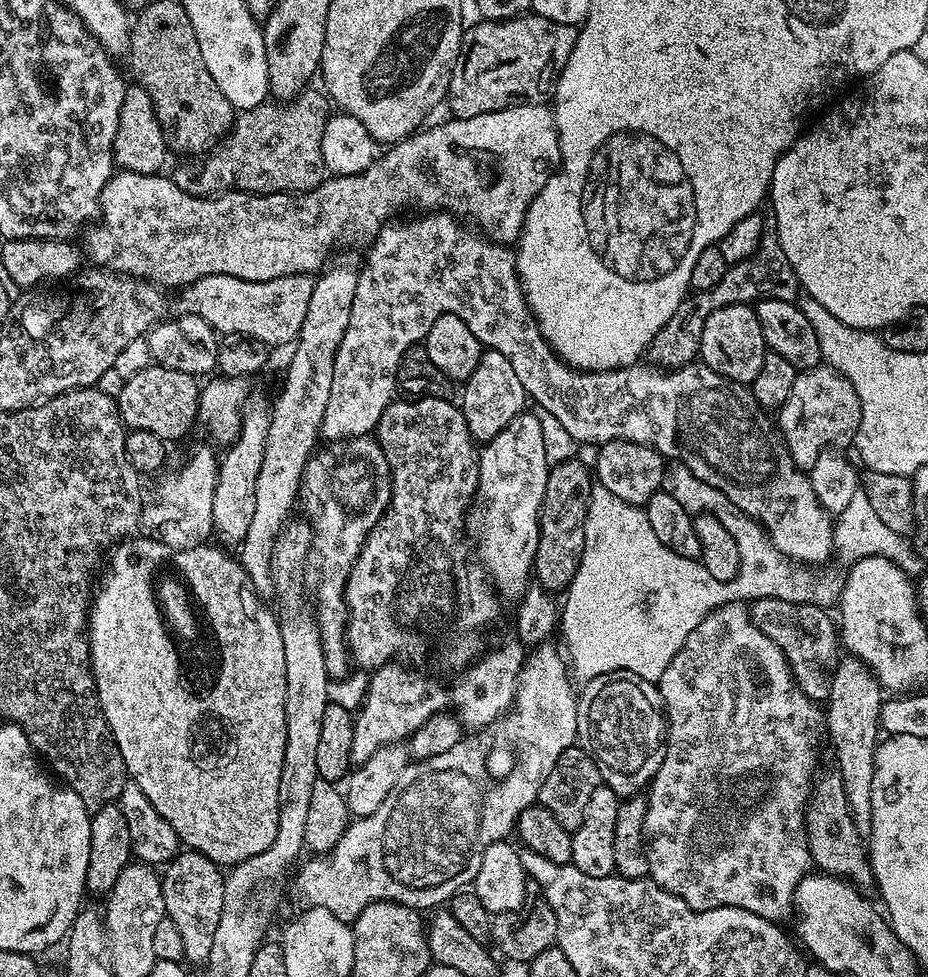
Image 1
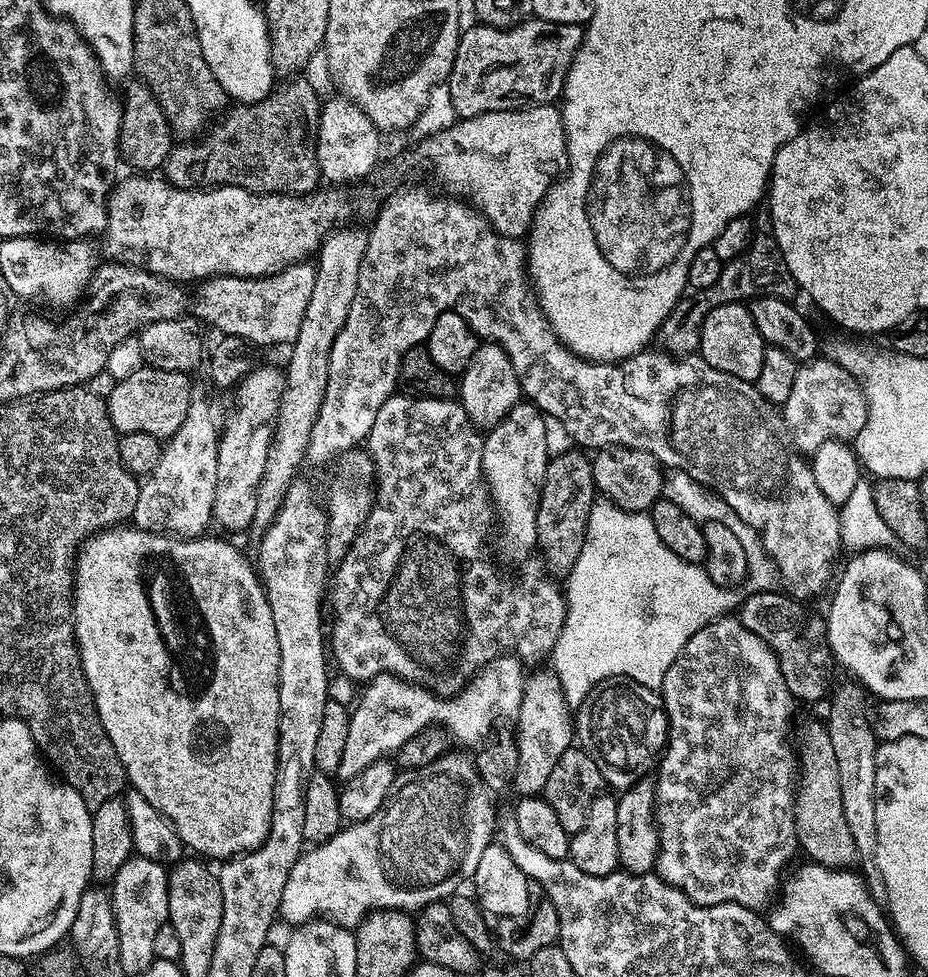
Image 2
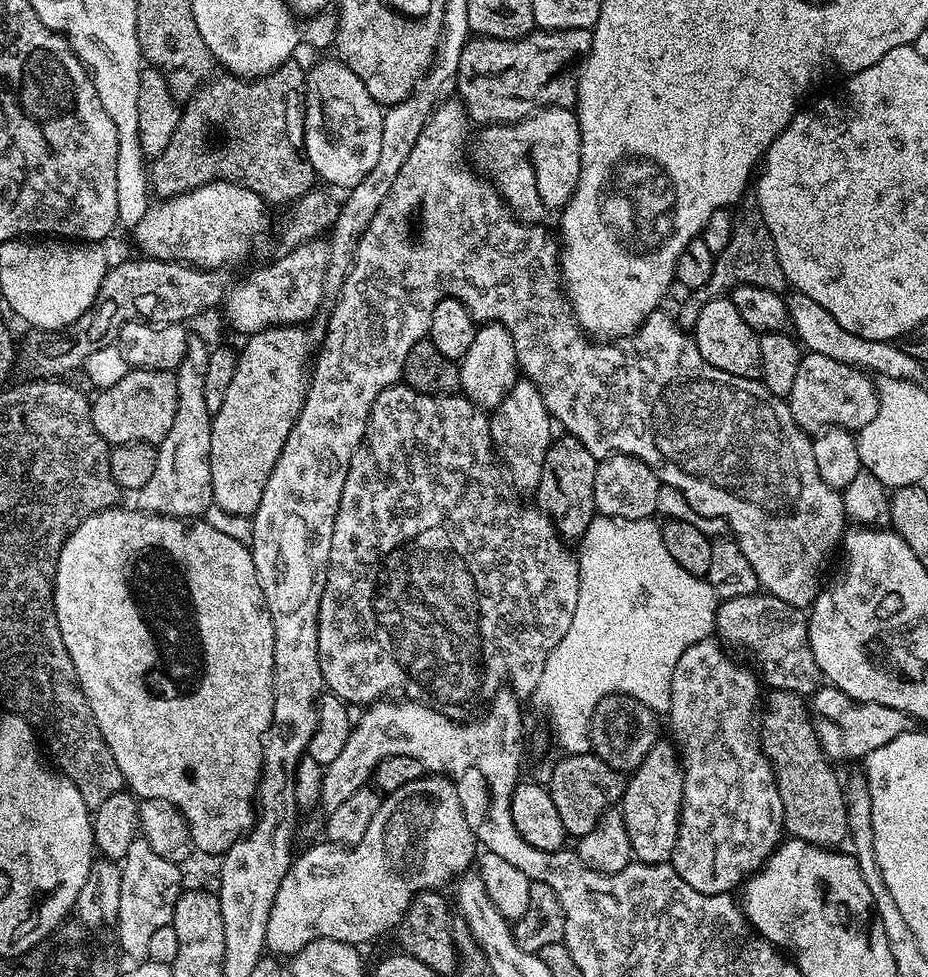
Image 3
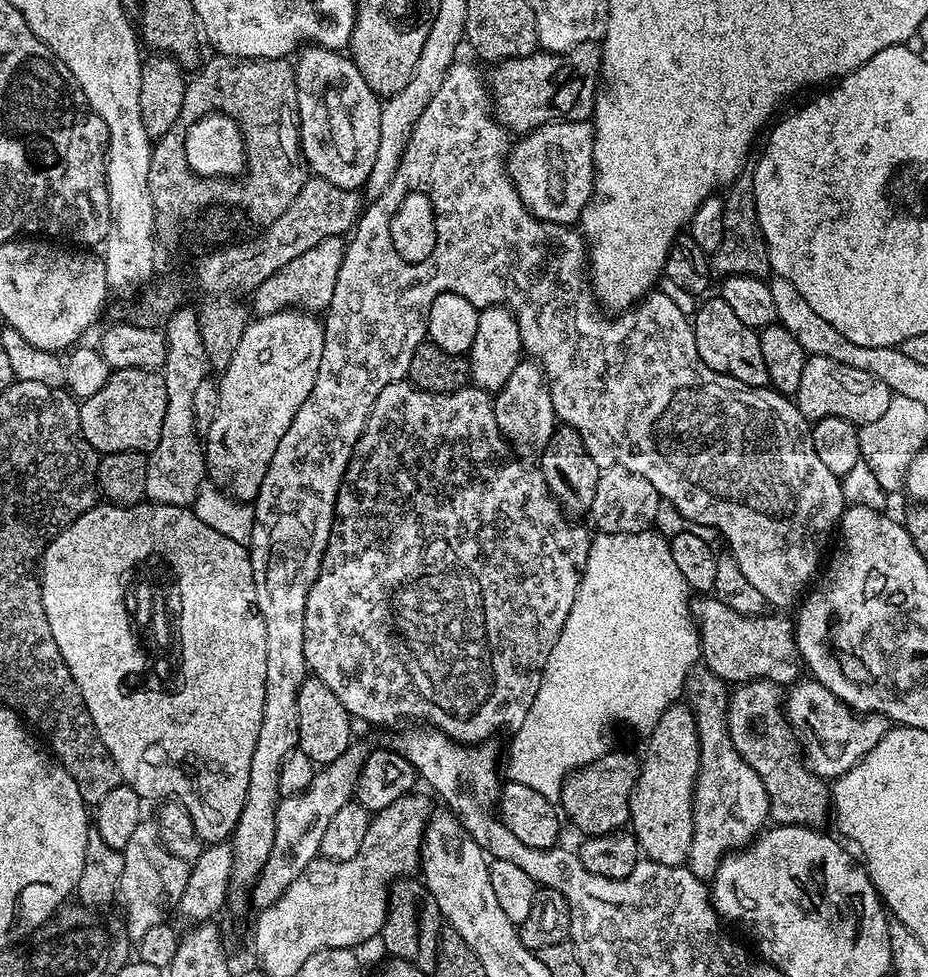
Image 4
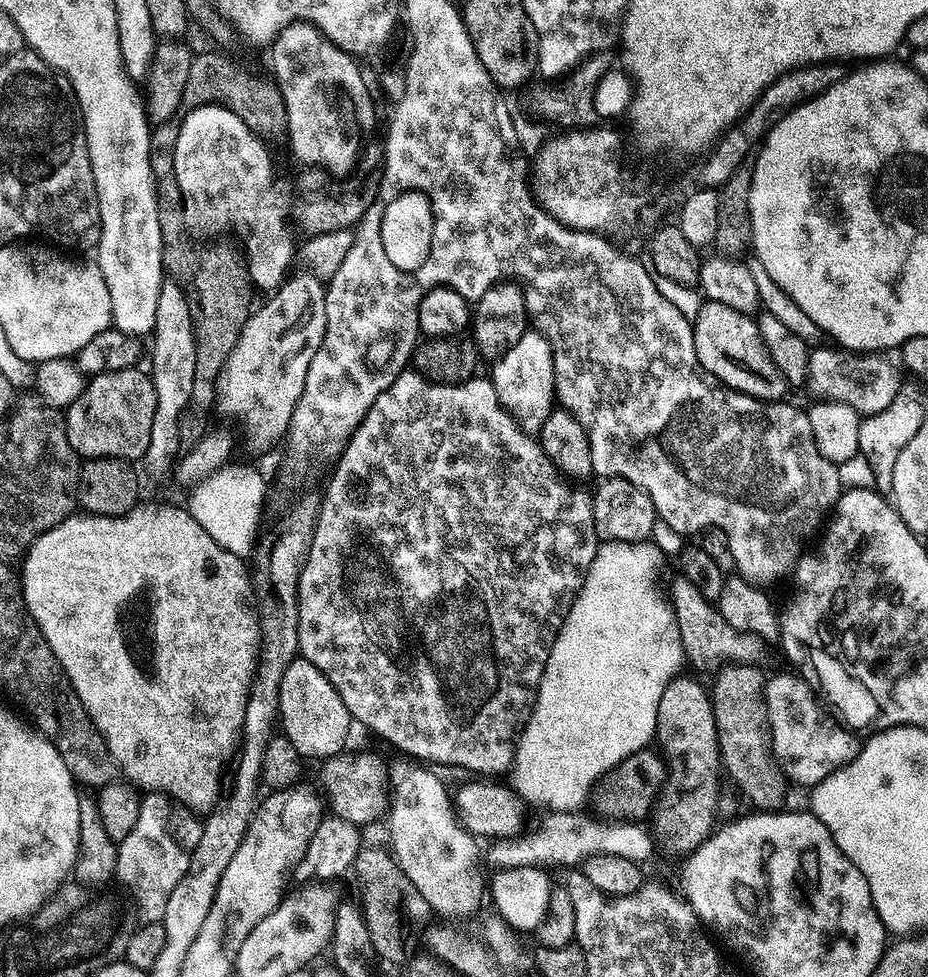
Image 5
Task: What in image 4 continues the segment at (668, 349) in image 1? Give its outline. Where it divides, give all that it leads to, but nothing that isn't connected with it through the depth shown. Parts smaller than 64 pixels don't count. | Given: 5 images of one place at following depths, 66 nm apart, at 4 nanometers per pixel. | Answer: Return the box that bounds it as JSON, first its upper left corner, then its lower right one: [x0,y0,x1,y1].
[710,166,770,277]

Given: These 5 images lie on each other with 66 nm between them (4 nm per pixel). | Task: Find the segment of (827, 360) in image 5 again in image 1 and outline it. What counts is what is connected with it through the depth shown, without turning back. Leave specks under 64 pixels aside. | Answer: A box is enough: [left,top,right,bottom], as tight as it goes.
[778,366,862,470]

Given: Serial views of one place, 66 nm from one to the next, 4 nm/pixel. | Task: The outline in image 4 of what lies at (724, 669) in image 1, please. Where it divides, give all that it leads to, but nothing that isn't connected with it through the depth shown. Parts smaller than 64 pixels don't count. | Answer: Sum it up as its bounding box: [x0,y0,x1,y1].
[686,670,770,882]

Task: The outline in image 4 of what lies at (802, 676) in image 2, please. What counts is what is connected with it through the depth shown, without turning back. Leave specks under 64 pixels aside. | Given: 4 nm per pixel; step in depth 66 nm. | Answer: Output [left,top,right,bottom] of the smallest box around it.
[690,598,802,686]

